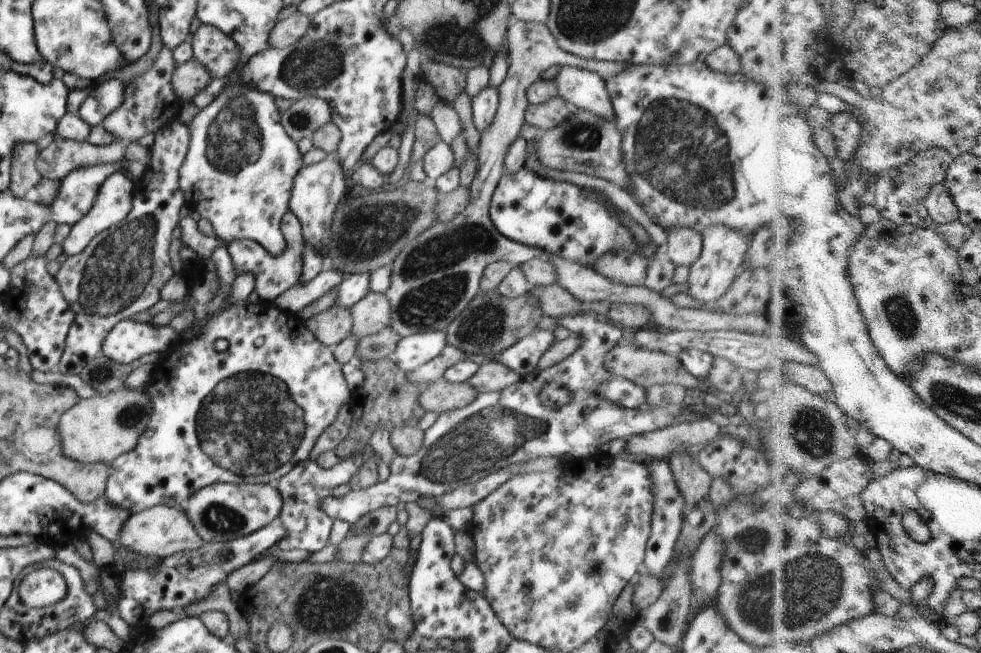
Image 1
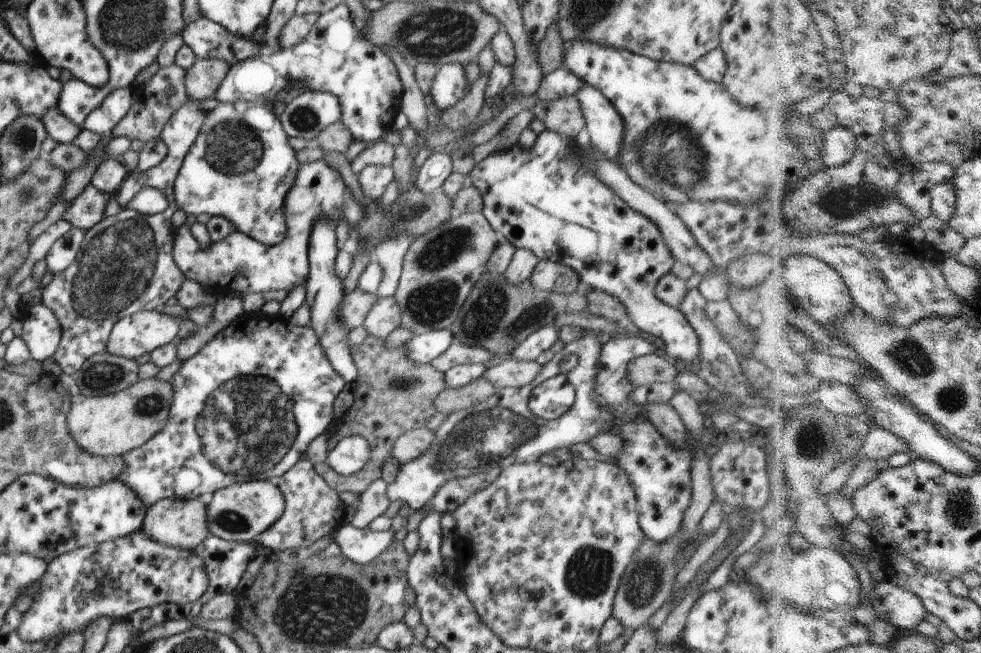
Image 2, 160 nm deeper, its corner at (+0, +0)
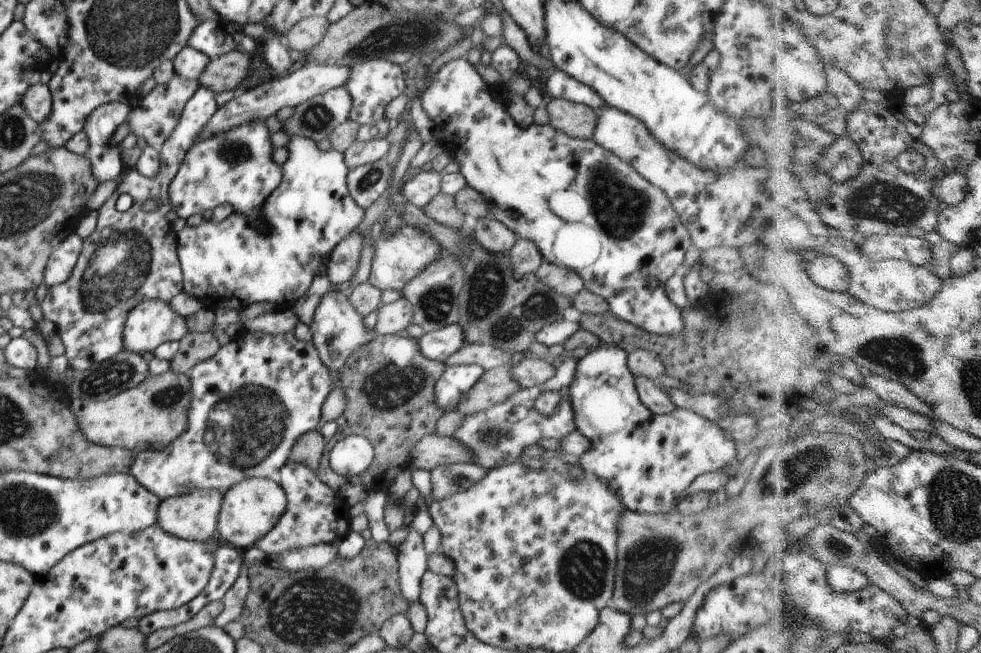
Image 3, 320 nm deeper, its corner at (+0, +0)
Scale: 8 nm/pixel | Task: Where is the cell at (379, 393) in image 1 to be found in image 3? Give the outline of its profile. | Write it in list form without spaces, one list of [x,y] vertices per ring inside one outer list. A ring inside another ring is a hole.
[[[403,334],[384,337],[376,335],[370,342],[356,348],[344,362],[340,382],[348,404],[344,413],[335,420],[337,432],[326,442],[316,476],[334,491],[352,485],[362,486],[367,493],[386,491],[398,472],[410,468],[408,456],[416,442],[433,434],[436,424],[444,412],[436,404],[435,388],[447,370],[442,362],[425,358],[420,352],[419,342]],[[349,435],[362,435],[370,440],[375,450],[374,461],[362,474],[340,477],[330,467],[330,452],[340,440]]]

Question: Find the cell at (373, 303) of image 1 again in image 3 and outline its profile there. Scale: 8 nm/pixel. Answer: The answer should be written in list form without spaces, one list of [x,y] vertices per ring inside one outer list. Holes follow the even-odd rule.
[[[404,297],[395,302],[381,305],[378,309],[375,325],[375,335],[388,337],[394,334],[403,334],[412,323],[412,304]]]

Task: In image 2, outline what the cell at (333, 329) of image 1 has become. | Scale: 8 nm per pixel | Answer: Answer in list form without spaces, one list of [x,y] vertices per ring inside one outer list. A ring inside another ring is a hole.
[[[357,287],[351,294],[346,294],[342,304],[338,306],[340,312],[340,322],[346,330],[352,331],[354,328],[363,327],[364,320],[377,300],[376,294],[368,294]]]

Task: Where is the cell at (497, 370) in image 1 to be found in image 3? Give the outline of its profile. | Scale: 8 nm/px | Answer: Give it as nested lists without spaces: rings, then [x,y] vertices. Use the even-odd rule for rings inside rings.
[[[525,357],[514,363],[510,374],[520,384],[521,388],[546,385],[556,373],[556,368],[550,361],[542,358]]]

